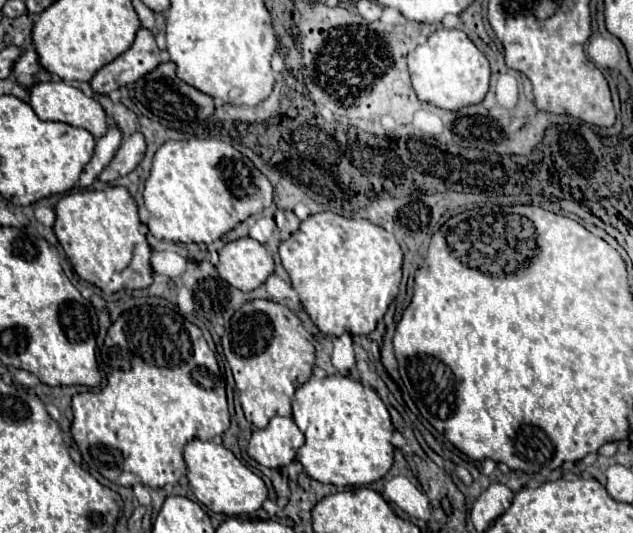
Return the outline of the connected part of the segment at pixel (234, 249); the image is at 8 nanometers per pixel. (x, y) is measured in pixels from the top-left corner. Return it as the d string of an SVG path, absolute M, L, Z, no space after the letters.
M240 238L228 242L218 254L218 274L230 286L242 292L258 288L274 272L272 252L254 238Z

